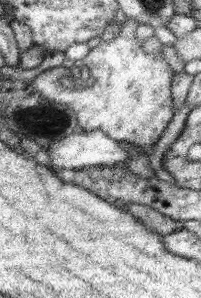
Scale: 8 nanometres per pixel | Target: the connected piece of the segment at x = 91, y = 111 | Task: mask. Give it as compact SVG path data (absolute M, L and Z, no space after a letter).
M126 19L121 24L120 31L114 39L109 42L100 42L99 45L91 48L82 59L84 63L84 76L93 78L93 83L88 86L74 89L63 89L59 84L59 67L43 70L41 74L30 81L33 92L41 94L45 99L57 103L68 105L74 112L77 125L85 131L102 131L113 141L126 141L135 146L149 146L167 127L169 119L173 117L173 107L171 107L171 97L169 97L169 83L171 83L171 71L167 65L161 61L161 53L153 55L143 55L139 45L135 43L135 27L139 23L132 19Z

